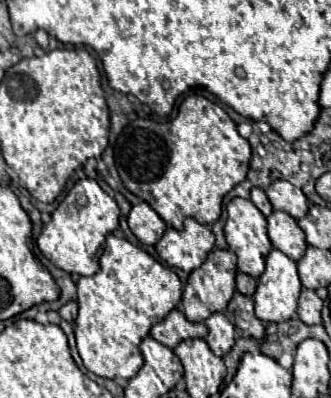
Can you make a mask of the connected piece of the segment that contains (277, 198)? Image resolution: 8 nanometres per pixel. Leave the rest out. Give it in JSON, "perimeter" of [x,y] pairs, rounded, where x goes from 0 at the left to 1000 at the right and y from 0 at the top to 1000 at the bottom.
{"perimeter":[[[831,452],[807,472],[807,497],[819,503],[831,528],[855,528],[897,553],[934,533],[934,503],[921,497],[915,477],[867,452]]]}

